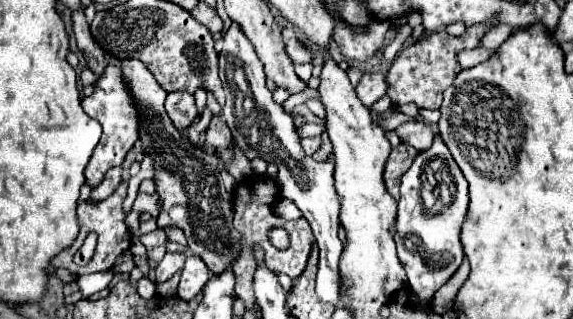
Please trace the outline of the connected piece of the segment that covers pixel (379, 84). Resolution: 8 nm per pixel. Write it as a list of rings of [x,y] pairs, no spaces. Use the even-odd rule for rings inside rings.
[[[365,73],[359,85],[355,87],[357,97],[365,107],[371,107],[377,99],[381,99],[387,93],[387,81],[381,73]]]

